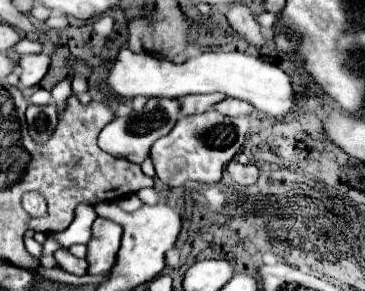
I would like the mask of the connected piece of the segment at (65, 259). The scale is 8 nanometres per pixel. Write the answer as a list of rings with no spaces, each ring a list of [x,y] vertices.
[[[55,251],[55,261],[67,273],[75,273],[75,275],[85,275],[87,273],[87,261],[73,257],[69,251]]]

